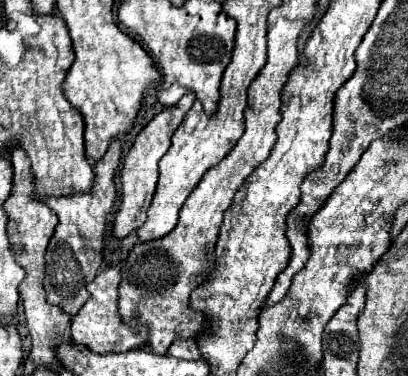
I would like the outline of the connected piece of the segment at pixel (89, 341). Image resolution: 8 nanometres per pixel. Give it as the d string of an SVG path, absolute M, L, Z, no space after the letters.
M112 266L100 272L86 288L90 292L88 302L78 310L72 320L72 342L86 346L90 352L107 354L110 352L128 352L130 348L142 348L146 342L144 326L126 326L118 316L118 284L120 284L120 266Z

